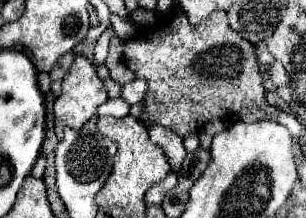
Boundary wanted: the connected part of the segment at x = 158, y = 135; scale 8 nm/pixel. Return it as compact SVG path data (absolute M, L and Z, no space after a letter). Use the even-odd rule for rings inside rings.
M155 125L155 127L149 129L149 139L163 149L163 153L167 155L169 165L171 165L173 169L183 163L187 151L185 151L185 147L183 147L183 139L181 139L177 133L173 133L173 131L167 129L167 127Z

